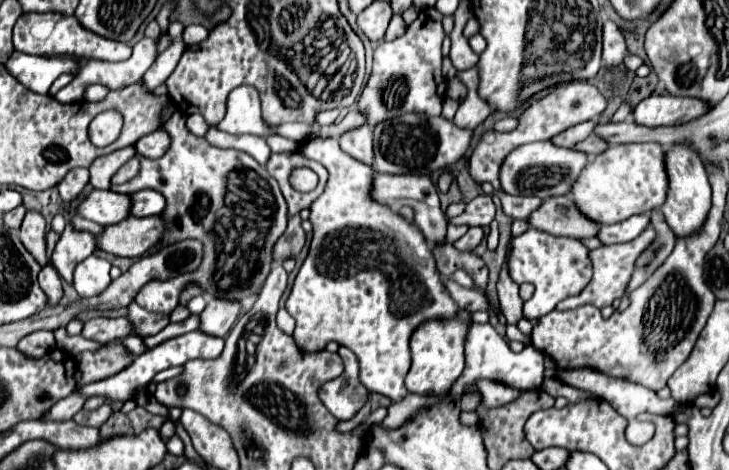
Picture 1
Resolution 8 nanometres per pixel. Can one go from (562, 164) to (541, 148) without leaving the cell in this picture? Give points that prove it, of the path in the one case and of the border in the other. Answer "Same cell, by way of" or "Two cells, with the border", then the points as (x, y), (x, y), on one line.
Same cell, by way of (552, 158)

